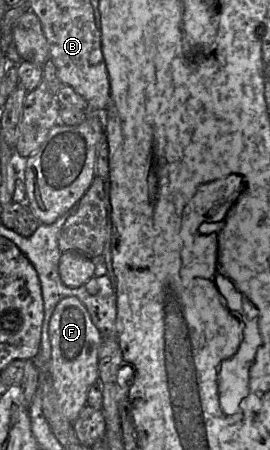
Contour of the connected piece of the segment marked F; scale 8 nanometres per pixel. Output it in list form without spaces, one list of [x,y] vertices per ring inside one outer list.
[[[67,296],[56,305],[49,322],[51,343],[50,373],[60,413],[74,422],[87,404],[90,387],[99,378],[98,354],[103,337],[93,324],[85,305],[75,296]]]

